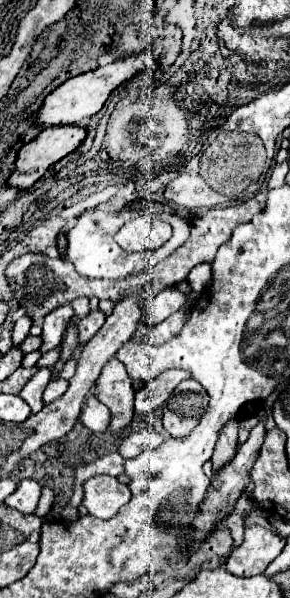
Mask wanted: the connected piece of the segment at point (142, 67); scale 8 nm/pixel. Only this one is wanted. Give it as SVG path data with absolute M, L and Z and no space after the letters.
M138 53L134 57L122 59L122 61L114 61L106 67L98 67L94 71L76 75L68 81L64 81L58 89L54 89L42 103L42 107L36 111L36 115L32 117L32 121L40 127L56 127L56 125L78 125L82 119L94 117L102 105L106 103L106 99L110 97L110 93L122 85L124 81L128 81L132 75L147 71L154 73L159 67L158 59L152 57L152 53Z

